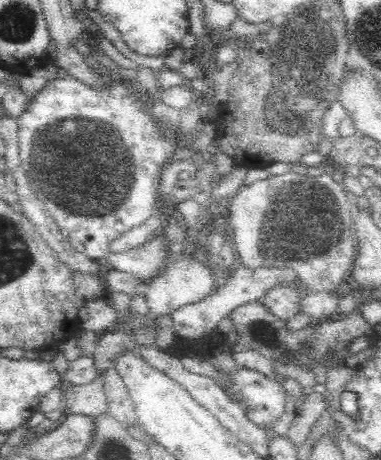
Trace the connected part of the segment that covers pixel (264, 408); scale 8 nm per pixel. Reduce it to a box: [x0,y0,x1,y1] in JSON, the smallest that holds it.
[230,368,288,427]

